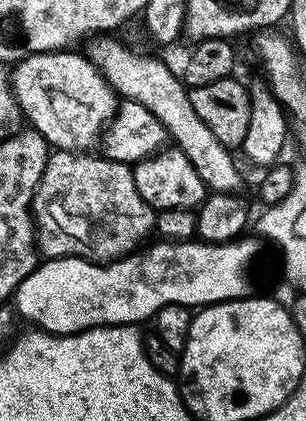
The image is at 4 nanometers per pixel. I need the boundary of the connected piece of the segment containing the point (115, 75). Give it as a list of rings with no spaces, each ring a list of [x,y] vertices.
[[[95,37],[91,44],[85,48],[85,54],[91,60],[91,64],[109,81],[109,85],[115,90],[116,96],[123,99],[137,101],[137,105],[145,105],[161,125],[165,125],[168,136],[173,140],[174,146],[185,157],[189,157],[193,169],[197,169],[197,177],[211,193],[235,193],[240,189],[243,179],[235,168],[235,159],[232,152],[217,137],[213,137],[213,131],[197,112],[193,110],[193,101],[187,96],[188,88],[182,78],[175,75],[159,59],[153,59],[149,55],[142,55],[123,43],[118,43],[115,37]]]

